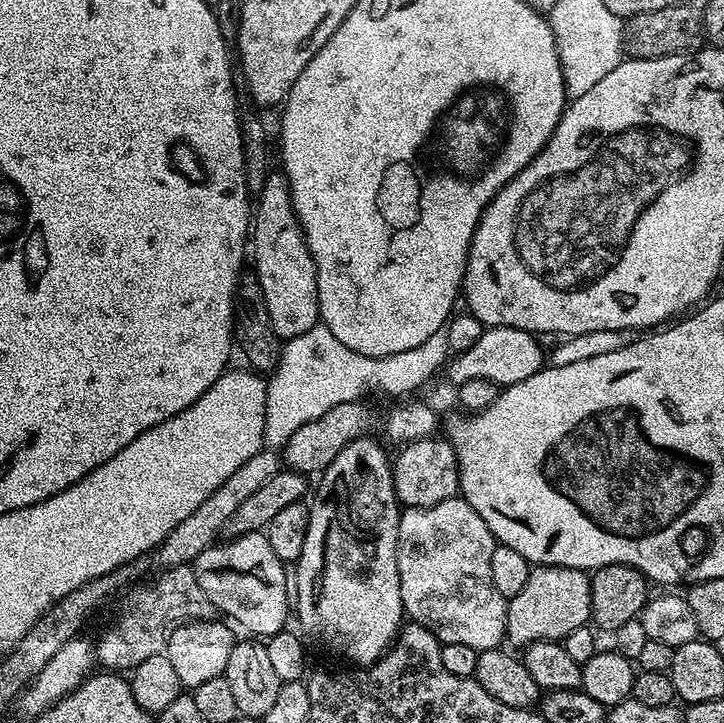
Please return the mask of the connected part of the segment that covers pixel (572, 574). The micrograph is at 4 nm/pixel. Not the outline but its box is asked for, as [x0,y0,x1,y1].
[506,564,592,650]

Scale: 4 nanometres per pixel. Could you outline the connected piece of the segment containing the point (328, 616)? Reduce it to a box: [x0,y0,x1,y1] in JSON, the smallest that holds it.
[294,434,406,666]

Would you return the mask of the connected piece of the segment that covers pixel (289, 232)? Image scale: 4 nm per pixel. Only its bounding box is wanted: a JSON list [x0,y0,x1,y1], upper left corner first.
[250,174,320,338]

